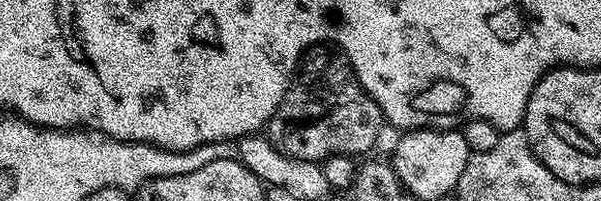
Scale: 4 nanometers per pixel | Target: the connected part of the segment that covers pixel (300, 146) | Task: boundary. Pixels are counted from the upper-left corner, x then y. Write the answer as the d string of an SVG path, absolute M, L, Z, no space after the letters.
M342 65L336 70L323 70L320 74L311 74L300 82L299 79L292 81L277 112L273 112L265 127L265 137L279 149L279 153L297 160L322 163L323 159L332 158L335 154L360 156L359 154L367 153L370 155L374 151L377 132L381 132L385 124L383 113L379 105L363 91L363 86L350 65Z

